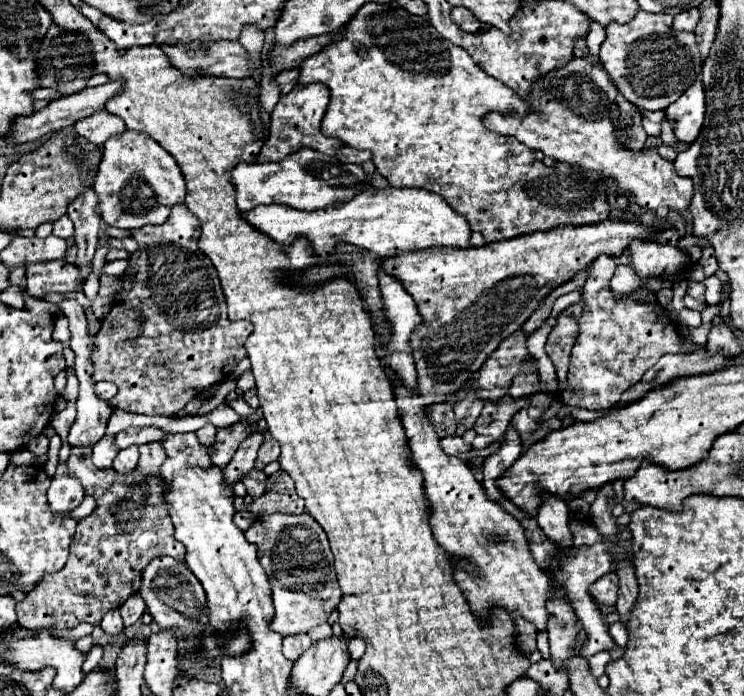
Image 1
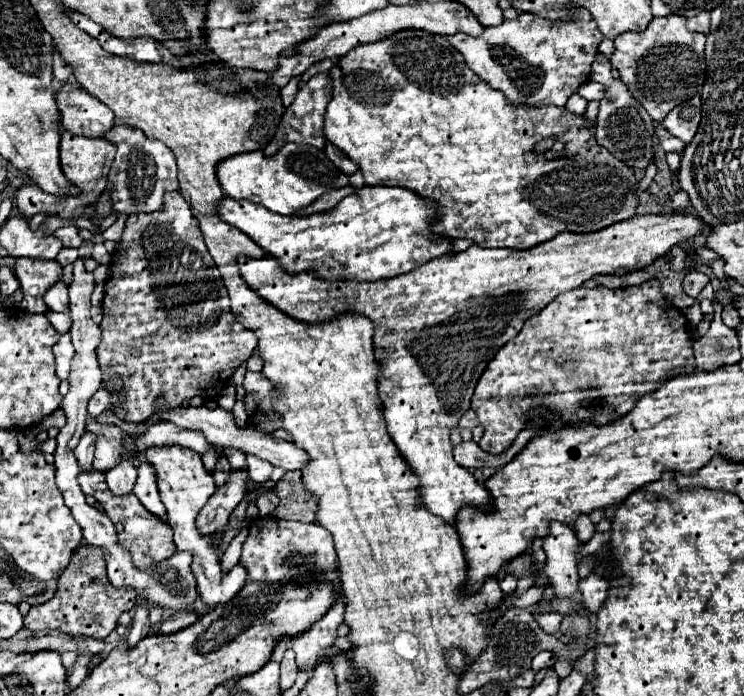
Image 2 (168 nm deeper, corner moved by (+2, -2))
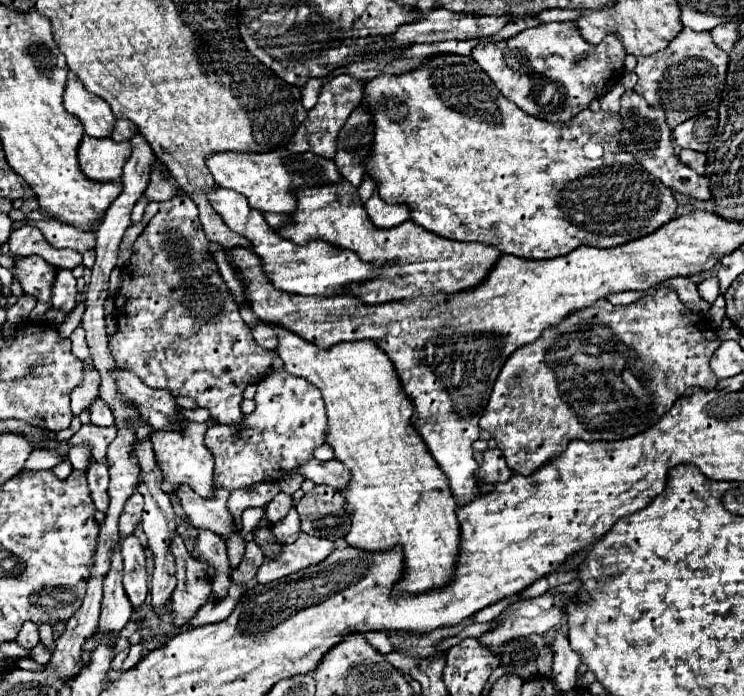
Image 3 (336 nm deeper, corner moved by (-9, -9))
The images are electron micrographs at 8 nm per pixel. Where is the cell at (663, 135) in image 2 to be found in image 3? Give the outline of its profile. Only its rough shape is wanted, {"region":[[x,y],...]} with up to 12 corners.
{"region":[[690,149],[680,151],[680,161],[704,173],[706,155]]}

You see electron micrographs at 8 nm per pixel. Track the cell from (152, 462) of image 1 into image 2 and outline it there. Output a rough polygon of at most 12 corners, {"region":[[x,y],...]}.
{"region":[[139,464],[133,494],[153,516],[165,522],[153,466]]}

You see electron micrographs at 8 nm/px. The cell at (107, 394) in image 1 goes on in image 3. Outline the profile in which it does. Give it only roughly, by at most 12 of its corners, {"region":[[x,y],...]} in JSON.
{"region":[[96,399],[90,407],[94,425],[114,425],[112,411]]}

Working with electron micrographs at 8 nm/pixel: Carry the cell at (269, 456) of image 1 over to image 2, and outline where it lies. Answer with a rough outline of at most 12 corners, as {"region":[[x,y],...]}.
{"region":[[253,454],[247,456],[249,476],[265,484],[273,466]]}

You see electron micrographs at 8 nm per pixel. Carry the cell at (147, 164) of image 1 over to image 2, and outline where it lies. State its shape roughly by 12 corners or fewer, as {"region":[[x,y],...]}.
{"region":[[113,126],[115,212],[163,208],[179,190],[173,152],[131,126]]}

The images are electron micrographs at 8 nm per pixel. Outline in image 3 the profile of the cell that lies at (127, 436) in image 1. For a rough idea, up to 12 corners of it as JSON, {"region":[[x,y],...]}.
{"region":[[282,369],[258,383],[240,435],[204,443],[218,487],[290,475],[324,443],[324,401]]}

